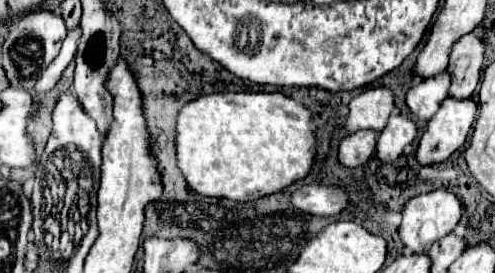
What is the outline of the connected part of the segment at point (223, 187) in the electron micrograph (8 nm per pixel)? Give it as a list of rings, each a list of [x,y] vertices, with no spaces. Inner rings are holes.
[[[213,92],[191,100],[177,114],[175,156],[187,186],[211,198],[247,202],[281,190],[309,174],[315,156],[311,112],[281,92]]]

